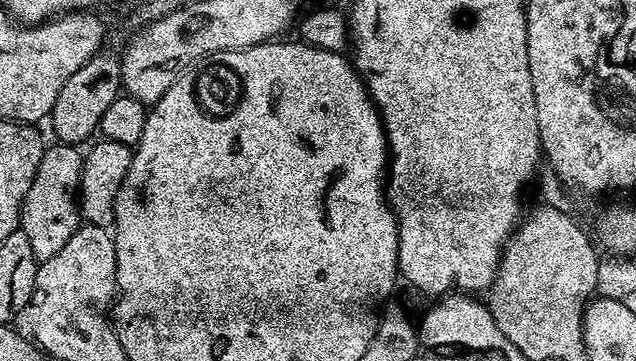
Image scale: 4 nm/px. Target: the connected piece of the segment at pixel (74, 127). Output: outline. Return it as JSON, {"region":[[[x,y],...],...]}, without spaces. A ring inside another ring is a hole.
{"region":[[[99,53],[91,61],[87,61],[83,69],[71,73],[71,77],[67,77],[67,85],[59,89],[59,97],[55,97],[55,105],[47,116],[47,123],[53,126],[60,142],[81,145],[84,139],[92,140],[93,131],[95,135],[101,126],[103,113],[107,113],[111,101],[115,101],[122,94],[121,68],[115,62],[114,56],[112,59],[105,54]]]}

